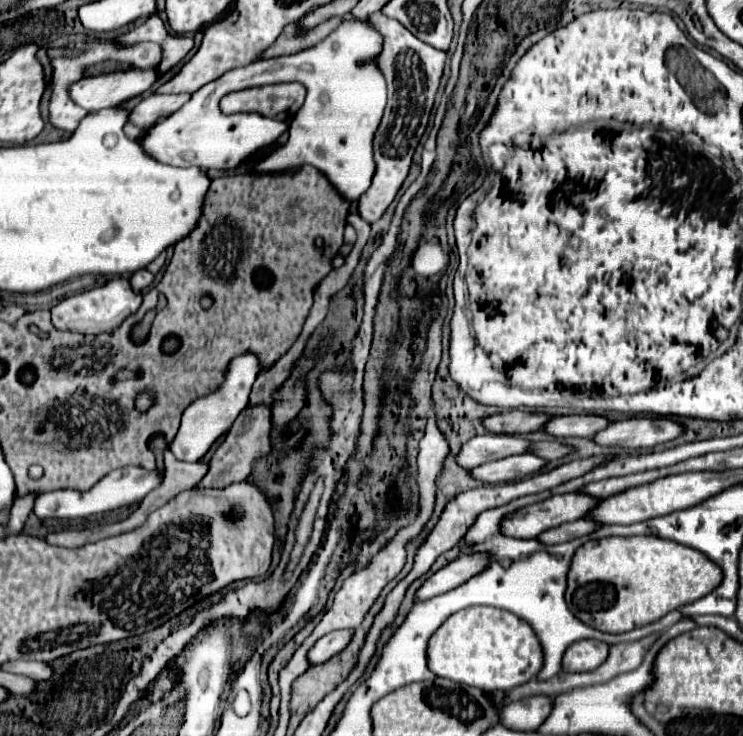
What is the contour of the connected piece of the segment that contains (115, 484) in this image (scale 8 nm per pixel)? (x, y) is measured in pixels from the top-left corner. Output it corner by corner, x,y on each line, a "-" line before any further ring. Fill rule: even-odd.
121,467
105,475
97,485
93,485
89,491
73,491
73,489
61,489
61,491
49,491
41,493
35,501
35,515
43,521
49,517
55,519
83,519
95,513
105,513
123,505
131,505
135,501
141,501
149,491
161,485
165,477
165,469
153,469
147,471
143,467

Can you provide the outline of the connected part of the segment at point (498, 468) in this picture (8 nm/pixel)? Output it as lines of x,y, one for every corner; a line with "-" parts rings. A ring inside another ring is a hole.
523,453
523,455
513,455
507,459
483,463
475,469
471,469
471,475
475,475
483,483
511,483
519,481
527,475
539,473
549,461
533,455
533,453

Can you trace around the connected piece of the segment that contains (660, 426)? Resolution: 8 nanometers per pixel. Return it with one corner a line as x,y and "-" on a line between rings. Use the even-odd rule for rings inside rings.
633,417
615,421
607,429
595,435
595,441
613,449
651,449
673,441
685,433
685,427
679,421
657,417

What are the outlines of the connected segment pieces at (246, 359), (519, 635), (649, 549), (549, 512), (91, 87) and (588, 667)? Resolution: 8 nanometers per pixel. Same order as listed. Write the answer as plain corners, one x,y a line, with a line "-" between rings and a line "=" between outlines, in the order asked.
245,353
245,355
235,357
225,369
223,383
213,393
195,399
185,409
179,430
174,440
169,444
170,447
168,447
177,457
177,461
187,461
187,463
201,461
205,457
205,453
211,449
211,445
231,429
237,415
247,407
251,387
253,387
257,375
261,373
261,369
263,369
261,361
255,353
=
467,607
451,615
431,637
429,667
437,677
479,687
487,693
511,691
537,677
543,667
543,649
531,625
509,611
495,607
=
607,537
599,541
587,541
573,557
571,571
567,575
567,605
571,613
605,633
625,633
643,625
649,625
663,615
689,605
709,595
723,581
723,571
707,555
685,547
681,543
661,537
=
587,493
553,495
541,503
527,505
517,513
507,515
501,523
501,533
517,539
537,539
547,529
583,519
599,505
599,501
599,497
=
125,69
83,77
69,87
69,95
85,111
99,111
143,95
155,81
155,69
=
595,639
577,641
563,655
563,671
571,671
571,673
593,671
605,663
607,655
609,655
607,643
601,643

